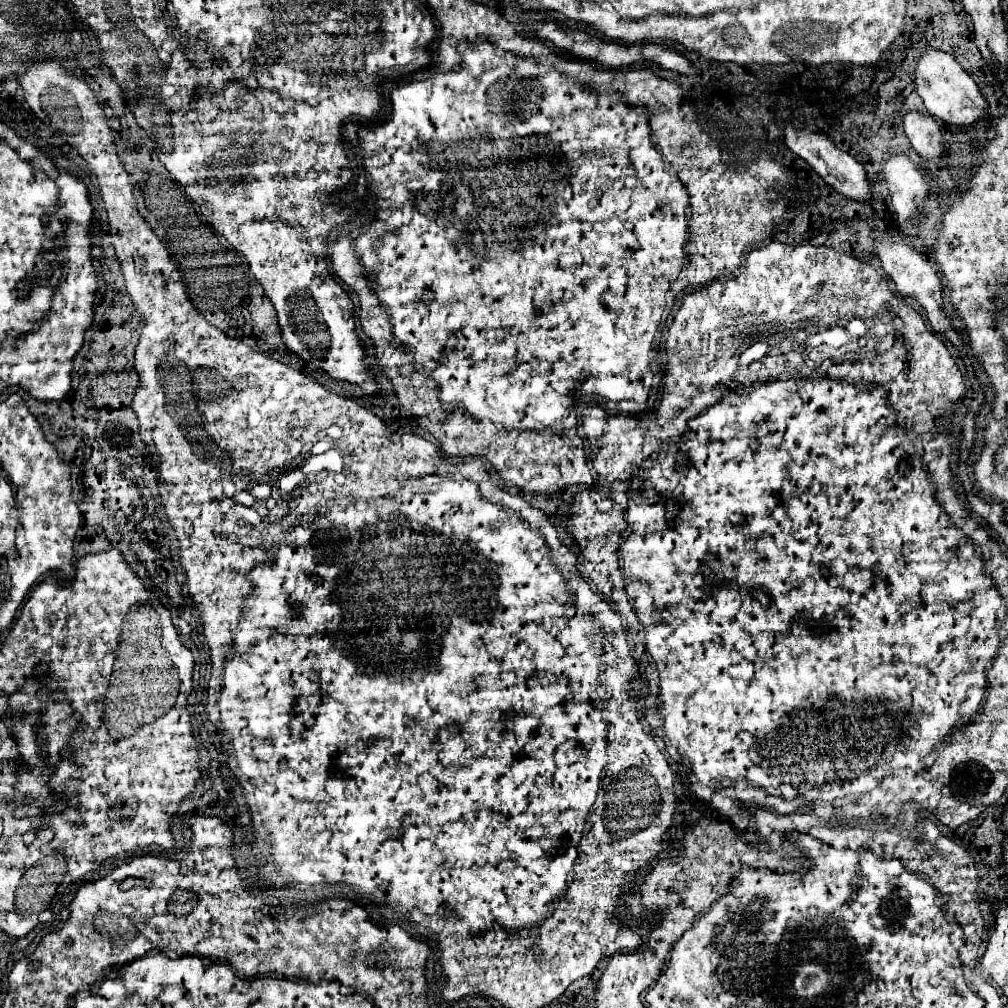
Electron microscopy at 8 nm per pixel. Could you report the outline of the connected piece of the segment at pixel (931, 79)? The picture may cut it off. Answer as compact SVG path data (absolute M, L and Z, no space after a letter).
M928 49L924 51L922 59L916 65L916 91L924 99L924 105L930 115L940 117L942 121L950 125L960 127L972 127L980 121L990 121L988 115L988 101L980 93L974 79L956 63L956 59L950 53Z

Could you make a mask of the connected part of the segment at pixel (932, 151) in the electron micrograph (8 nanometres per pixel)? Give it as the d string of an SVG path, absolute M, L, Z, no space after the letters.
M916 111L904 115L904 131L914 151L926 161L938 161L944 155L944 139L938 123L930 115Z

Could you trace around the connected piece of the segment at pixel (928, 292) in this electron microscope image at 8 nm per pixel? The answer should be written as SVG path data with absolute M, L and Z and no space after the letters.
M876 243L876 255L882 261L882 269L894 279L896 289L900 291L900 295L914 297L926 309L928 323L936 333L946 333L948 329L952 329L952 321L950 321L948 313L944 311L942 281L940 281L936 269L932 267L932 263L922 253L916 253L914 249L902 245L902 243Z

